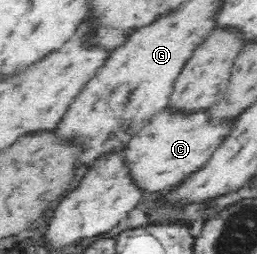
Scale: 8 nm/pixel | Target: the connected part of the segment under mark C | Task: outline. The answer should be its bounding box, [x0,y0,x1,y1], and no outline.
[122,110,230,192]

